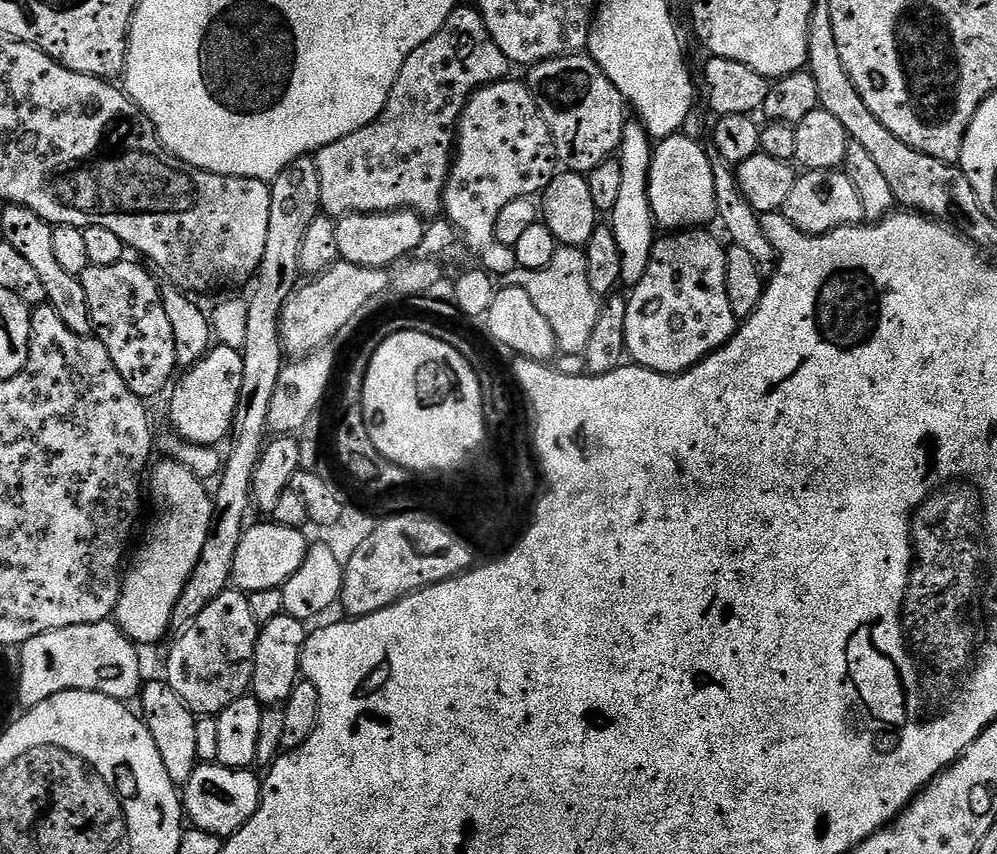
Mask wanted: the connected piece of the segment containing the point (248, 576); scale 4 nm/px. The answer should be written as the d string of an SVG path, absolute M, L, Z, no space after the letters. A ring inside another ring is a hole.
M275 522L245 527L242 542L238 542L238 554L234 554L231 583L235 591L242 593L258 590L283 589L284 584L302 566L310 547L310 540L298 528L287 528Z

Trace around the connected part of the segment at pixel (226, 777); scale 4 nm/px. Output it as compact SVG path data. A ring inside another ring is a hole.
M215 762L197 763L194 774L182 786L182 807L187 823L193 828L221 838L234 835L254 814L260 805L261 777L247 768L223 768Z

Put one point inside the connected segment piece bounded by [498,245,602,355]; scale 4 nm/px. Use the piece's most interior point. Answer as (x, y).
(561, 293)

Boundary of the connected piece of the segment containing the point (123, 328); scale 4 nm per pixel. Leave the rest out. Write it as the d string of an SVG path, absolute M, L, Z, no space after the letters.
M119 260L114 266L89 266L79 279L86 292L96 339L104 343L118 374L122 374L126 386L130 386L134 395L149 398L158 395L164 387L167 389L173 383L172 375L178 372L174 329L170 326L170 318L166 318L166 310L160 298L161 287L140 265L131 264L130 260Z

